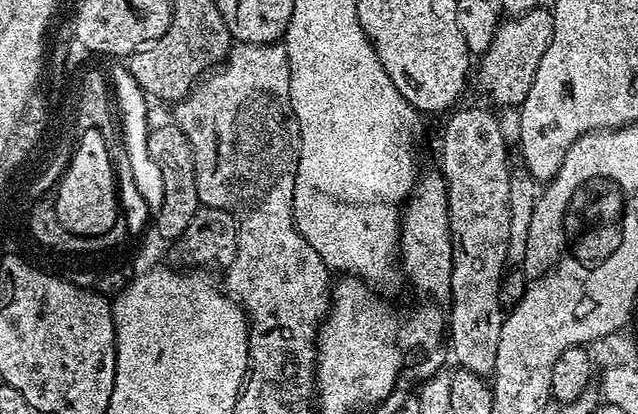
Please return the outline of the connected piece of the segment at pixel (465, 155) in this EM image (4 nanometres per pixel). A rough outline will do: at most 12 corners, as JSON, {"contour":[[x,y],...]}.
{"contour":[[488,108],[447,117],[446,340],[495,373],[510,153]]}

